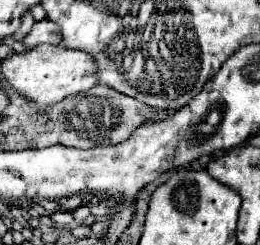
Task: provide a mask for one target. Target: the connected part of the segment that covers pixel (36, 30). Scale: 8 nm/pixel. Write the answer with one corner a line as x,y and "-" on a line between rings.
36,21
32,31
22,39
22,43
26,47
32,45
40,45
40,43
48,43
48,45
56,45
60,41
60,33
56,29
56,25
50,25
50,21

